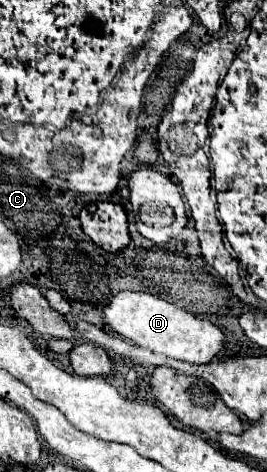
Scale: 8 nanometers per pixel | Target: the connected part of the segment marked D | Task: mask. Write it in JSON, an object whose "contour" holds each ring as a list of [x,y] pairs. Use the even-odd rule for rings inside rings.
{"contour":[[[121,291],[117,293],[105,307],[103,311],[105,315],[105,323],[117,331],[121,337],[133,341],[135,345],[143,347],[143,349],[151,349],[153,353],[163,353],[167,357],[173,357],[173,359],[181,359],[181,361],[187,361],[187,363],[195,363],[195,365],[207,365],[211,363],[215,357],[219,357],[219,353],[225,349],[225,335],[219,327],[215,327],[211,321],[207,319],[199,319],[187,311],[183,311],[181,307],[173,305],[173,303],[167,303],[155,295],[149,295],[149,293],[139,293],[139,291]]]}

